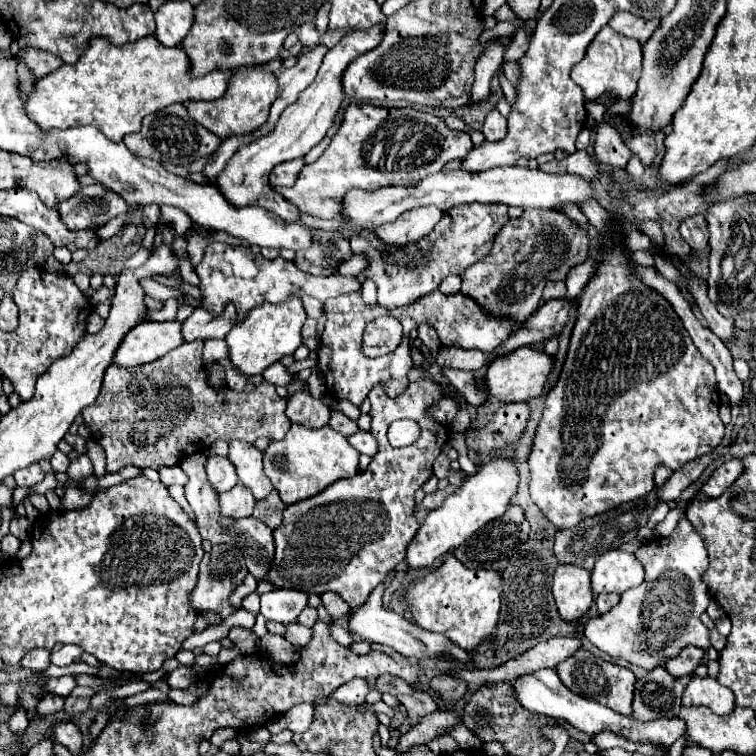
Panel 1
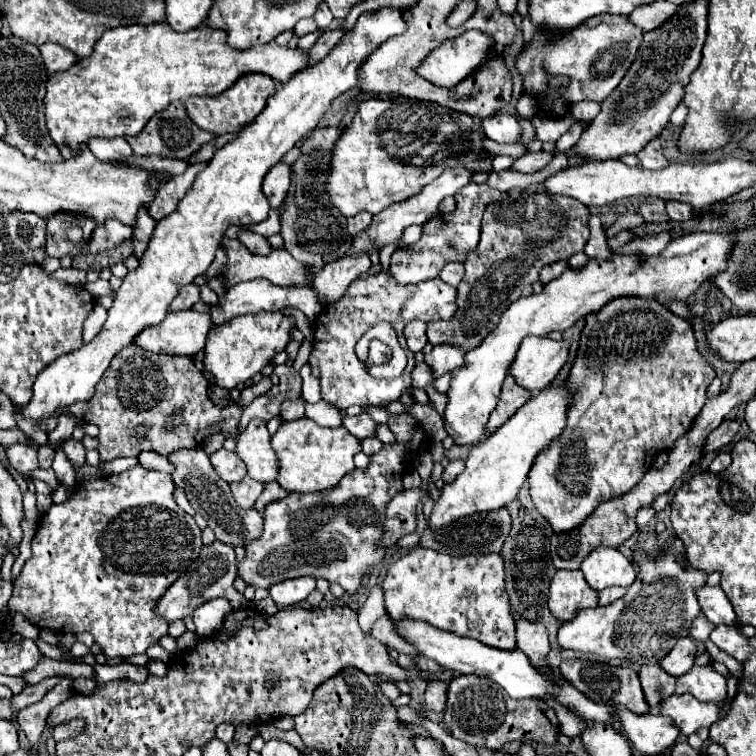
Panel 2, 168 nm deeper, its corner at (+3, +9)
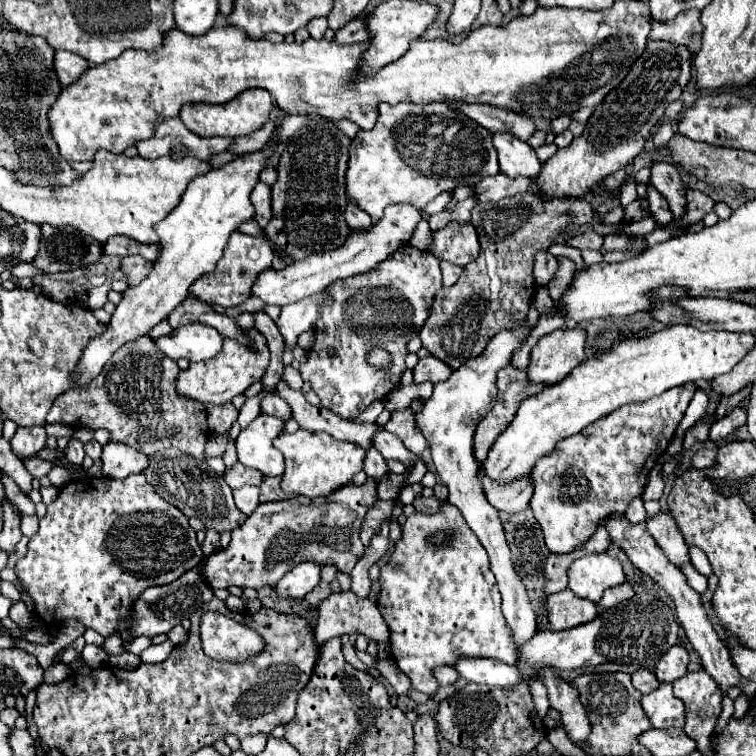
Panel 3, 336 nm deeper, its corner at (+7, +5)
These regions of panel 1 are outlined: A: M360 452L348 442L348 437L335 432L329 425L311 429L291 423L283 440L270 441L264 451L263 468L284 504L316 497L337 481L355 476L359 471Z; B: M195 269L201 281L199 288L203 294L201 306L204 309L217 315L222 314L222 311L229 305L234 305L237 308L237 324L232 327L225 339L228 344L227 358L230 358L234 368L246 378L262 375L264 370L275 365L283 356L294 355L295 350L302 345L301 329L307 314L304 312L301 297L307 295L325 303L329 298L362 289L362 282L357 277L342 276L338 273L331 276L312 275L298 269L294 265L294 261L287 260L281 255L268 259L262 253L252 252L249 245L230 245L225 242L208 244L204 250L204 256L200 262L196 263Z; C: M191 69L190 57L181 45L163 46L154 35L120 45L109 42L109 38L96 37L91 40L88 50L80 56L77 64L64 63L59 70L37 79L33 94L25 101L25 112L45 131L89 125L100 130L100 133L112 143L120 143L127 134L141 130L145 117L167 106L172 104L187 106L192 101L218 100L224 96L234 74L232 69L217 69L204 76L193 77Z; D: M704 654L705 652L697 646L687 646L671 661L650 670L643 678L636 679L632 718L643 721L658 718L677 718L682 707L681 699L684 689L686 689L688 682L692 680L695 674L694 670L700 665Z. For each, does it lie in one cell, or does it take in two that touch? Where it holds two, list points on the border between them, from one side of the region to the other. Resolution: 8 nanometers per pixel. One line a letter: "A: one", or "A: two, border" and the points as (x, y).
A: one
B: two, border (300, 297), (290, 296), (283, 302), (278, 303), (264, 301), (254, 307), (237, 323)
C: one
D: two, border (662, 667), (676, 678), (688, 674), (692, 675)

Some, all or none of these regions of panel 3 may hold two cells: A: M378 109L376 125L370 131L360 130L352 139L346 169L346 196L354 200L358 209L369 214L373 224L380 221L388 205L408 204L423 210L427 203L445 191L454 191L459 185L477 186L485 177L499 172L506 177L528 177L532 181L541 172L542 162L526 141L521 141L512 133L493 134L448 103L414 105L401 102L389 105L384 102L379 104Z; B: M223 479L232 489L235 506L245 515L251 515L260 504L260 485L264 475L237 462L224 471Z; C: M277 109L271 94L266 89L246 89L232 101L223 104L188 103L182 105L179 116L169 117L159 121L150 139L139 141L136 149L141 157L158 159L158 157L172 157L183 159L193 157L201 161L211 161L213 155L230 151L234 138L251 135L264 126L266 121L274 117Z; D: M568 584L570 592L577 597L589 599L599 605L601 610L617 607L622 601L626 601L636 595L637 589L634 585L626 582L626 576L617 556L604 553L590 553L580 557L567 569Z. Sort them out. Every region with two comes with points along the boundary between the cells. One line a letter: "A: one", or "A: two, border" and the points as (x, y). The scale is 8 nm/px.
A: two, border (493, 134), (492, 142), (497, 153), (500, 171)
B: two, border (259, 486), (248, 483), (232, 490)
C: two, border (178, 116), (189, 129), (201, 136), (234, 137)
D: two, border (626, 582), (609, 586), (602, 593), (599, 604)

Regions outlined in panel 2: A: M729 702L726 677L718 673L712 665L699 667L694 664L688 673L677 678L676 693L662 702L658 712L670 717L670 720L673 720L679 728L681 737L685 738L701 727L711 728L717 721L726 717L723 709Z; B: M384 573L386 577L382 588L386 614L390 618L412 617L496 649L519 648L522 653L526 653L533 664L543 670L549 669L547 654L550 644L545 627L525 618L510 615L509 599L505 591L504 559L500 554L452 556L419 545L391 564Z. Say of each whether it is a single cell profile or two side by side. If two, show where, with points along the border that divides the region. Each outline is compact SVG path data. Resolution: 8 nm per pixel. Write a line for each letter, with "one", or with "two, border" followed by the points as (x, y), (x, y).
A: two, border (676, 692), (688, 692), (699, 700), (712, 700), (715, 702), (723, 699), (726, 695)
B: two, border (515, 617), (515, 632), (516, 647)

